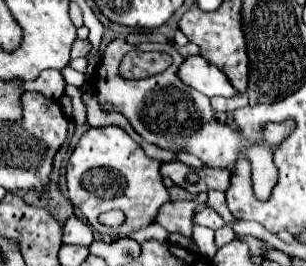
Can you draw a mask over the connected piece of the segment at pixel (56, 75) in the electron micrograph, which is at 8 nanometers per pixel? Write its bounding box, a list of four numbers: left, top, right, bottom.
[22,69,64,99]

